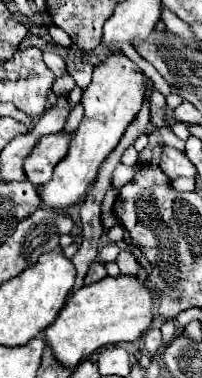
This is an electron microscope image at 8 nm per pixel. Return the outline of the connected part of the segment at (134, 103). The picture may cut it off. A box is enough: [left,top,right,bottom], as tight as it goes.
[42,53,148,211]

